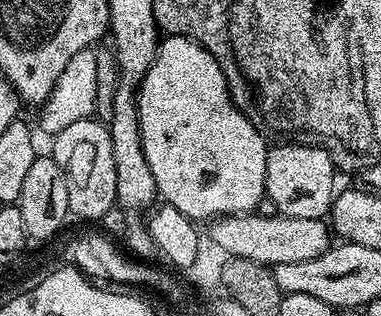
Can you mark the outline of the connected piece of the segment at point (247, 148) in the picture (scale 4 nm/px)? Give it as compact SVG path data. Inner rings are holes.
M166 36L159 43L158 53L155 54L152 66L140 81L136 89L136 95L138 97L140 138L144 146L144 158L148 158L148 166L152 170L152 178L156 178L158 196L165 203L171 204L176 210L180 210L181 214L186 215L193 222L201 222L200 220L210 222L219 216L240 216L255 211L257 202L262 196L266 195L266 153L268 151L268 143L266 144L265 138L267 139L267 137L234 105L224 74L216 62L216 58L212 58L212 54L208 50L204 50L195 40L191 40L188 36Z

